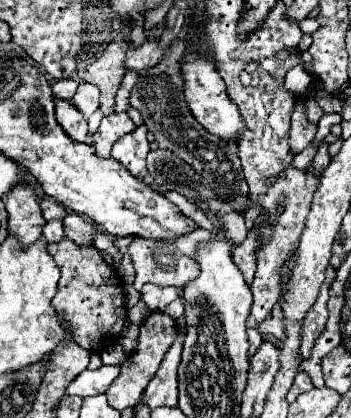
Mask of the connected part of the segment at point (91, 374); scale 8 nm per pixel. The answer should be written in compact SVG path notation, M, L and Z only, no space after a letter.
M101 365L99 369L91 371L85 369L67 389L67 395L79 395L79 397L91 397L107 393L111 383L119 377L119 365Z

